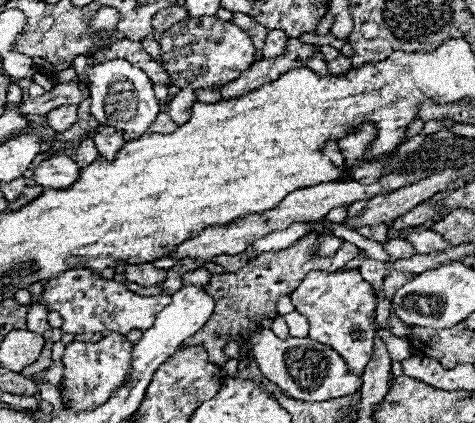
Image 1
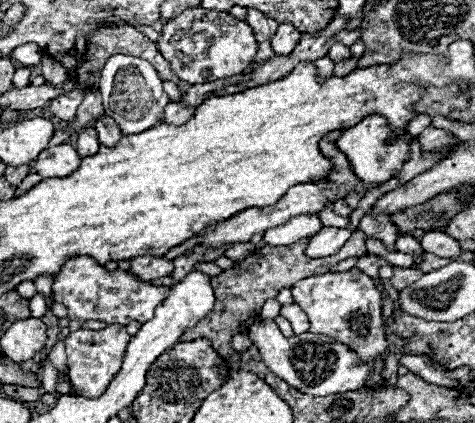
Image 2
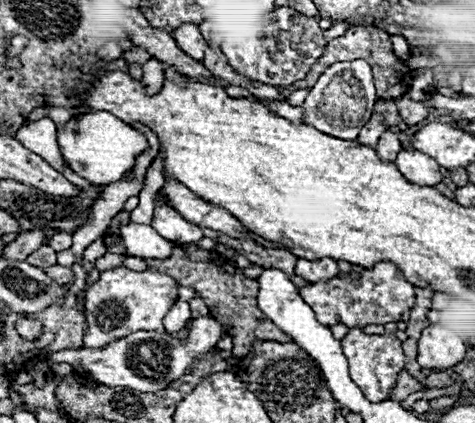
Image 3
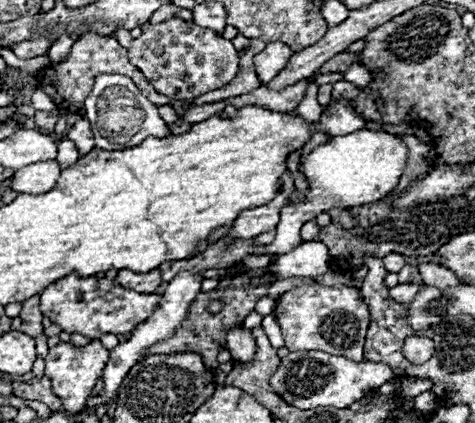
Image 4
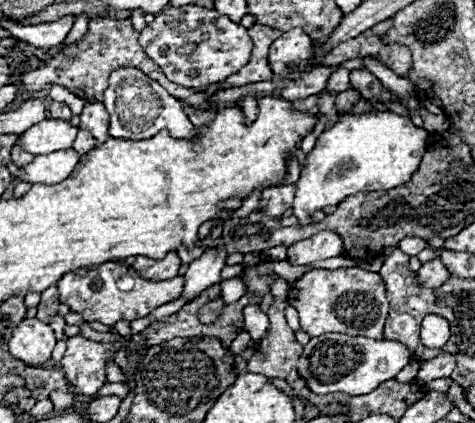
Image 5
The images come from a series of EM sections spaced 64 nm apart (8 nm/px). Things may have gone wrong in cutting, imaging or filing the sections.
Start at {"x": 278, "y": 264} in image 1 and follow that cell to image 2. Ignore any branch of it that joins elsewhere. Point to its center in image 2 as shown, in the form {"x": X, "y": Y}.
{"x": 240, "y": 292}

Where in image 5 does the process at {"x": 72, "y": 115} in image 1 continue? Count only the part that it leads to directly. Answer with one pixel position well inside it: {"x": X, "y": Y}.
{"x": 59, "y": 110}

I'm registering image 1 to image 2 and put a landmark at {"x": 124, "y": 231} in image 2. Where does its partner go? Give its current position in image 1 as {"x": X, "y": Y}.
{"x": 120, "y": 241}

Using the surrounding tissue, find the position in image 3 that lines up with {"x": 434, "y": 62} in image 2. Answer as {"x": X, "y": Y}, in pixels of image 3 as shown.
{"x": 42, "y": 57}

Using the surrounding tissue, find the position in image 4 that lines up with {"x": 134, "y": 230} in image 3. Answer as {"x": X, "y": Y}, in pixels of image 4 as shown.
{"x": 320, "y": 248}

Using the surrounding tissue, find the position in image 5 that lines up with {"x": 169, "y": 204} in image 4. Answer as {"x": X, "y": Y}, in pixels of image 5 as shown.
{"x": 186, "y": 191}

